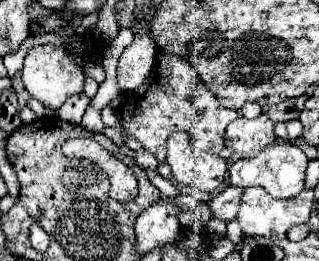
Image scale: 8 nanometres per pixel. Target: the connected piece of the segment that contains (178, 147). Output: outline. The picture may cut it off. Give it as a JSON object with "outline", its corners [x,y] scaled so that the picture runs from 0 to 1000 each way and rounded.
{"outline":[[[552,502],[520,540],[520,625],[539,640],[539,670],[583,709],[665,739],[702,693],[715,625],[677,594],[602,571],[596,517]]]}

